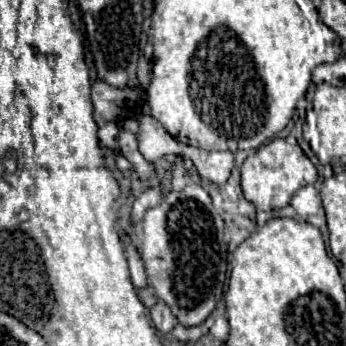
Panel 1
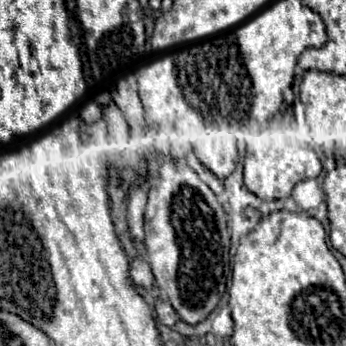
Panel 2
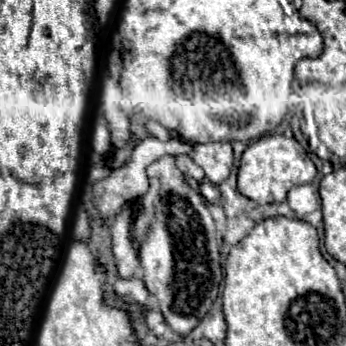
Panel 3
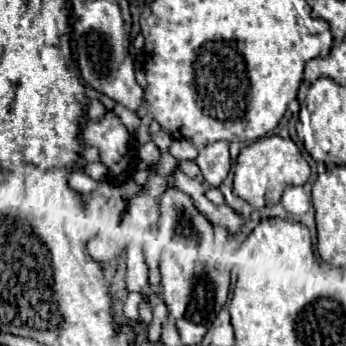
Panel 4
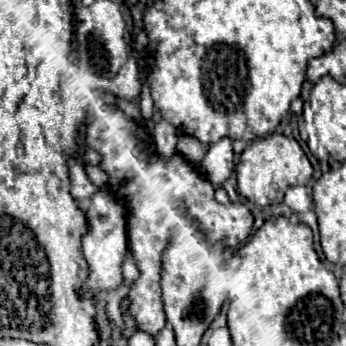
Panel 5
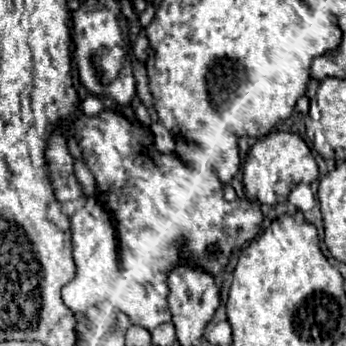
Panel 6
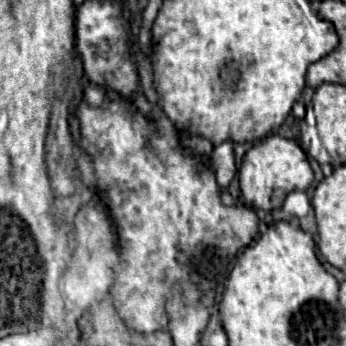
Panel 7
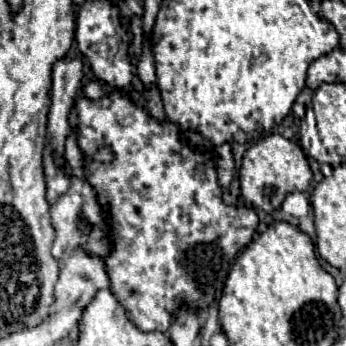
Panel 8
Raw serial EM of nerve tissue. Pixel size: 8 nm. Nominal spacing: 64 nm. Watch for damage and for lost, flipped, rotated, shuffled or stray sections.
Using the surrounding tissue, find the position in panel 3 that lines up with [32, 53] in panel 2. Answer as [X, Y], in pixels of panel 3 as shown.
[50, 50]

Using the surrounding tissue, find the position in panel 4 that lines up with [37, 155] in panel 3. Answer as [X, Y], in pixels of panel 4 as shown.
[3, 148]

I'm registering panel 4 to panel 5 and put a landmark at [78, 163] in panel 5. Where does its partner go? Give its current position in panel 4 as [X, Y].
[69, 158]

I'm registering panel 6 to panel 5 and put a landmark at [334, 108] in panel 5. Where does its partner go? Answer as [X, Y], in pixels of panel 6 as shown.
[341, 105]

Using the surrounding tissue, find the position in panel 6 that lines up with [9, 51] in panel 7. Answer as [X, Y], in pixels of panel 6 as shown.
[5, 57]

